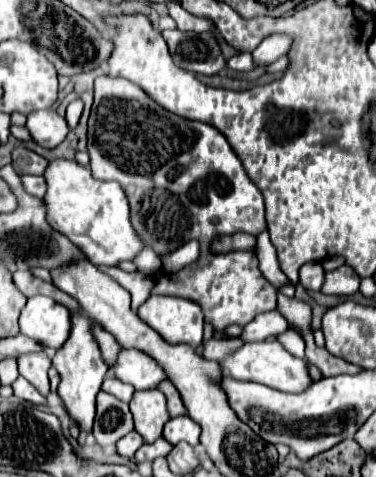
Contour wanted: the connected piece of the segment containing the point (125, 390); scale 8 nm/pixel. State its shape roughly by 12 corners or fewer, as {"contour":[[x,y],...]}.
{"contour":[[107,377],[101,389],[129,403],[133,385]]}

